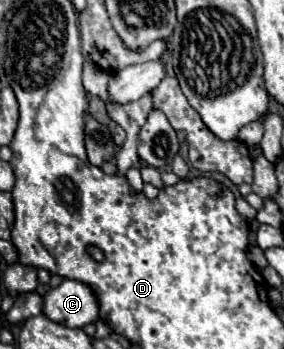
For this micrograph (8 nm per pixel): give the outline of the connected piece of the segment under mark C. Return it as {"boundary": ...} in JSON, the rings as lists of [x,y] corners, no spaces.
{"boundary":[[[64,280],[42,296],[42,312],[52,322],[60,322],[68,328],[82,328],[96,322],[98,302],[86,284]]]}

